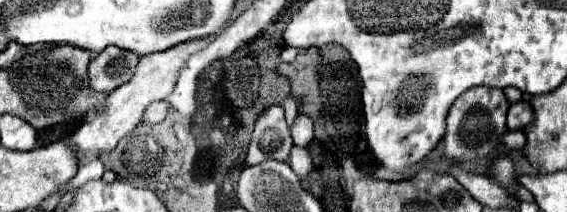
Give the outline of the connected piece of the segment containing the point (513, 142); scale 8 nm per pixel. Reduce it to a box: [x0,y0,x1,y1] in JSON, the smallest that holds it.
[502,131,526,151]

